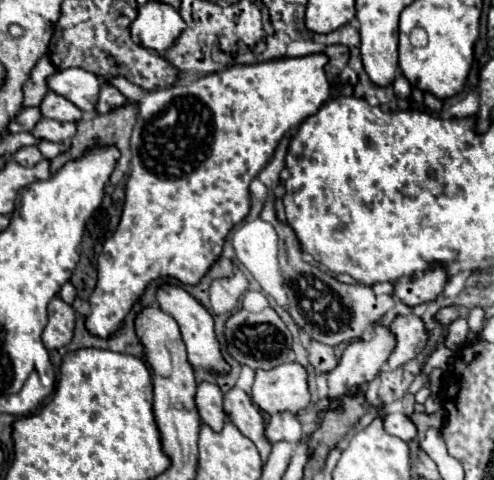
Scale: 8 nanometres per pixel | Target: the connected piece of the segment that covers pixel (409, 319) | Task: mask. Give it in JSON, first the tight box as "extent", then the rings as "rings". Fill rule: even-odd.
{"extent":[388,312,426,370],"rings":[[[414,312],[396,316],[390,324],[390,332],[396,336],[396,348],[388,358],[390,370],[396,370],[398,366],[410,362],[416,354],[426,348],[424,322]]]}

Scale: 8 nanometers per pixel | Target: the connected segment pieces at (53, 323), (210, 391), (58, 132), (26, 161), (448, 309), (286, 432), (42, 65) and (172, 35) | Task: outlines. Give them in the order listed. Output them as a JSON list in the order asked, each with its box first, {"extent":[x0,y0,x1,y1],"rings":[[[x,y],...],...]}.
[{"extent":[42,298,74,350],"rings":[[[54,298],[48,304],[48,324],[42,332],[42,342],[48,350],[66,346],[74,332],[74,310],[62,298]]]},{"extent":[196,382,226,432],"rings":[[[200,382],[196,394],[196,406],[200,412],[200,420],[214,432],[220,432],[226,422],[226,414],[222,408],[222,390],[212,382]]]},{"extent":[32,118,76,142],"rings":[[[42,118],[36,124],[36,128],[32,130],[32,134],[36,138],[44,138],[44,140],[50,140],[50,142],[66,142],[66,140],[72,140],[72,136],[76,134],[76,124]]]},{"extent":[14,146,42,166],"rings":[[[28,146],[28,148],[20,148],[14,154],[14,160],[22,166],[36,166],[42,160],[42,156],[40,156],[40,150],[36,146]]]},{"extent":[434,306,460,326],"rings":[[[444,306],[444,308],[440,308],[438,312],[436,312],[436,316],[434,316],[442,326],[448,326],[448,324],[452,324],[456,318],[460,318],[460,308],[458,306]]]},{"extent":[266,412,302,444],"rings":[[[292,412],[272,414],[266,424],[266,438],[272,444],[280,442],[280,440],[298,444],[302,440],[302,424],[298,422],[296,414],[292,414]]]},{"extent":[24,56,56,106],"rings":[[[44,56],[36,68],[32,70],[32,76],[28,80],[28,84],[24,86],[24,106],[40,106],[40,102],[44,100],[44,96],[48,94],[48,84],[46,78],[52,76],[56,72],[56,68],[52,66],[52,62]]]},{"extent":[130,2,184,52],"rings":[[[148,2],[140,6],[138,18],[130,24],[132,40],[142,48],[156,52],[166,52],[182,30],[184,20],[178,10],[160,2]]]}]

